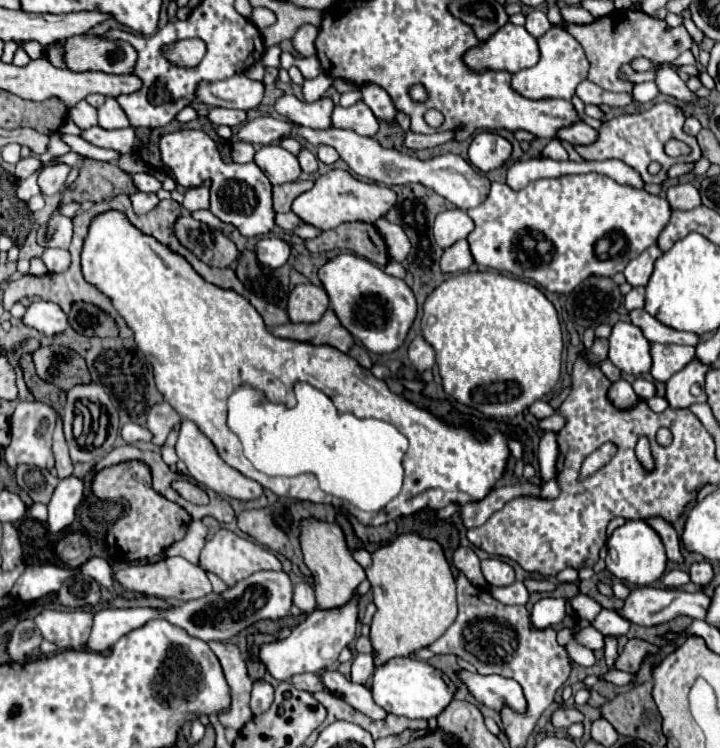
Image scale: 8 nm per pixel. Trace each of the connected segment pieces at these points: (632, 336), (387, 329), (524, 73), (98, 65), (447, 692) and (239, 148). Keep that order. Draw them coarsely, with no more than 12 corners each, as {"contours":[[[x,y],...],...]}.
{"contours":[[[626,321],[610,335],[610,361],[628,375],[652,367],[650,341]],[[348,253],[318,271],[368,351],[404,343],[418,305],[402,279]],[[568,31],[538,39],[540,61],[512,75],[526,99],[572,99],[590,69]],[[64,39],[70,71],[128,75],[136,51],[124,41]],[[416,657],[372,673],[372,697],[392,715],[436,717],[454,683]],[[232,145],[232,161],[246,163],[254,157],[252,145]]]}

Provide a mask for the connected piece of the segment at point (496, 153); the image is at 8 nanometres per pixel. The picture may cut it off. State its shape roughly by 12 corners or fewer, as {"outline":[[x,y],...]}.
{"outline":[[480,131],[468,147],[470,163],[488,173],[508,161],[512,145]]}

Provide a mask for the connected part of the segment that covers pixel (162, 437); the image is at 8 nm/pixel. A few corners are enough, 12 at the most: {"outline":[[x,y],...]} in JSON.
{"outline":[[166,403],[152,407],[146,427],[162,445],[182,417]]}

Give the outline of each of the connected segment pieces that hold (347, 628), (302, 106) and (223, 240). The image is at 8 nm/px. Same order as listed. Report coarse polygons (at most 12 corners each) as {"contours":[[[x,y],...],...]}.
{"contours":[[[358,601],[314,609],[284,641],[262,645],[278,681],[318,673],[356,639]],[[282,95],[274,109],[312,129],[332,127],[328,97],[316,103]],[[192,219],[176,221],[184,247],[212,267],[230,267],[238,249],[230,237]]]}

